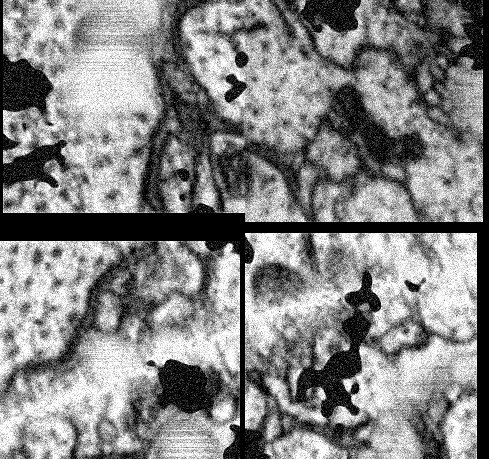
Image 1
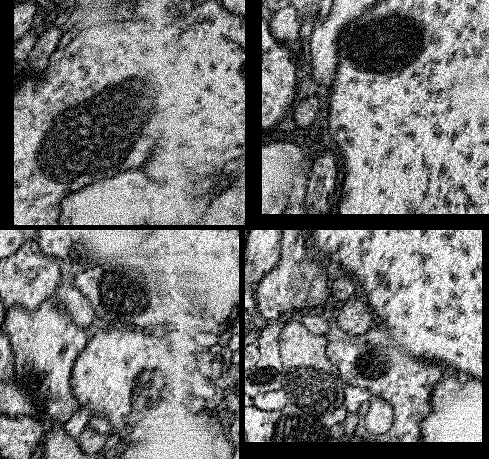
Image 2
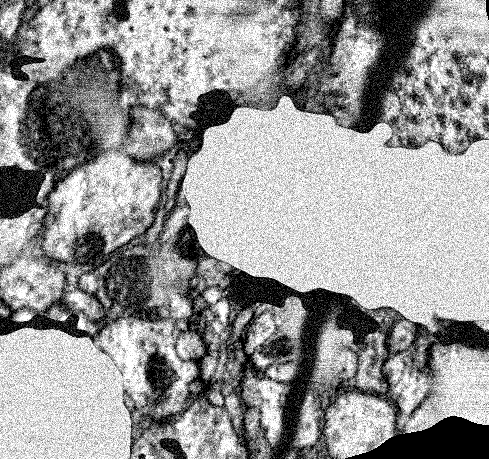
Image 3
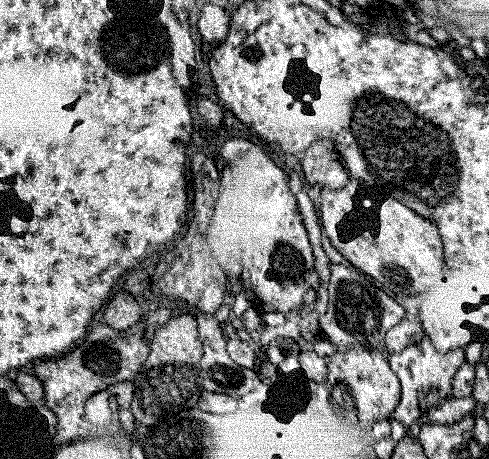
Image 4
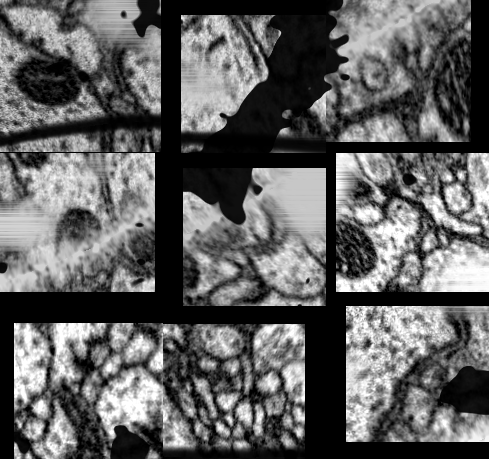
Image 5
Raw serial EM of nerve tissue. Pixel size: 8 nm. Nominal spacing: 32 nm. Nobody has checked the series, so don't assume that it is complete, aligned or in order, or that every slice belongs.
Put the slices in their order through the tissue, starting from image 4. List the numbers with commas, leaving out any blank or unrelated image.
4, 2, 3, 5, 1

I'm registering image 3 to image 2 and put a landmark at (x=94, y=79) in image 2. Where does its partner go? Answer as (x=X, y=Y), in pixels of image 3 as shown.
(x=63, y=50)

